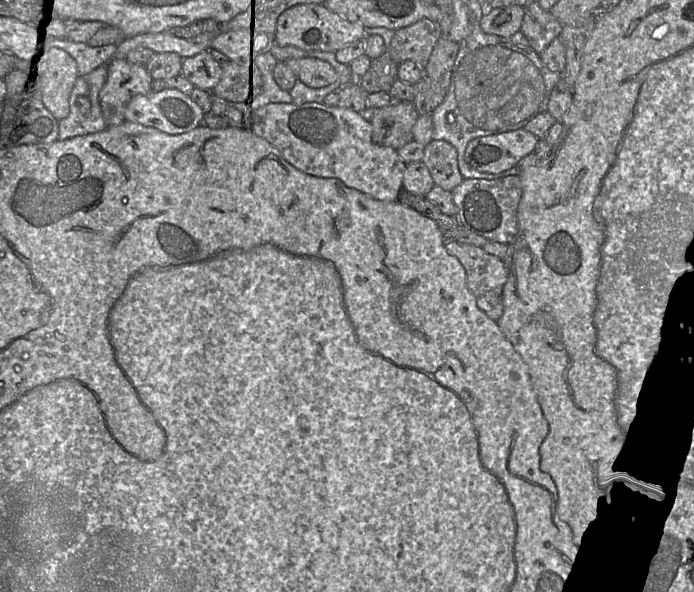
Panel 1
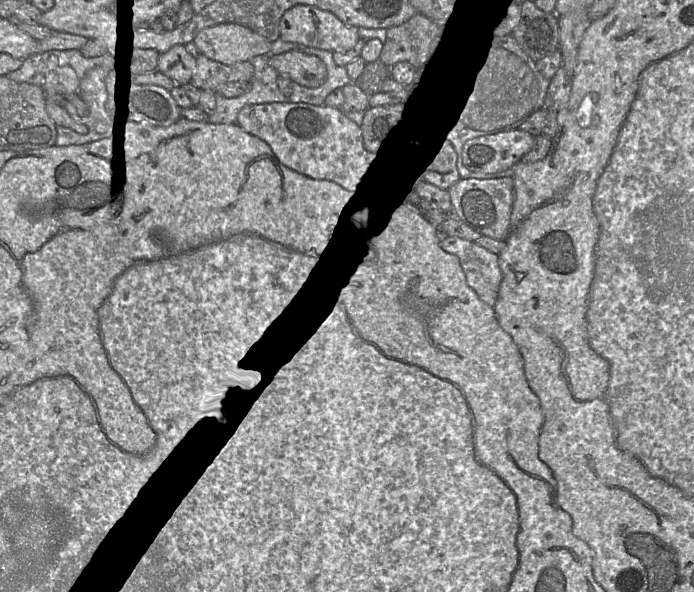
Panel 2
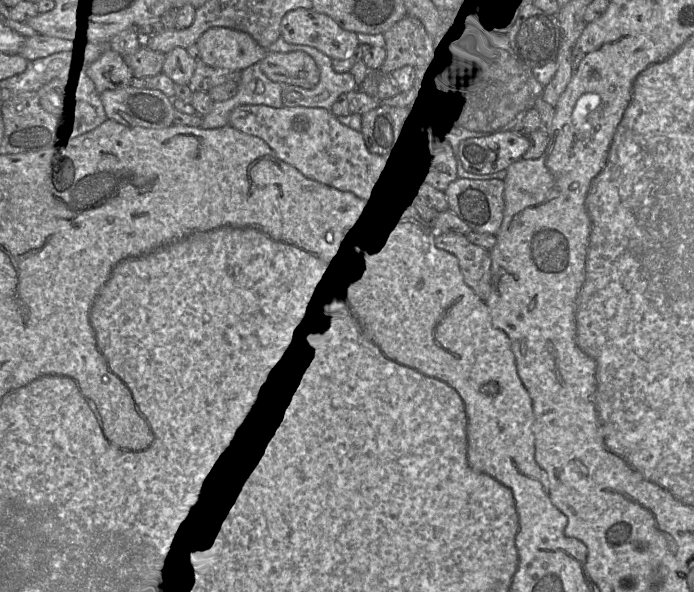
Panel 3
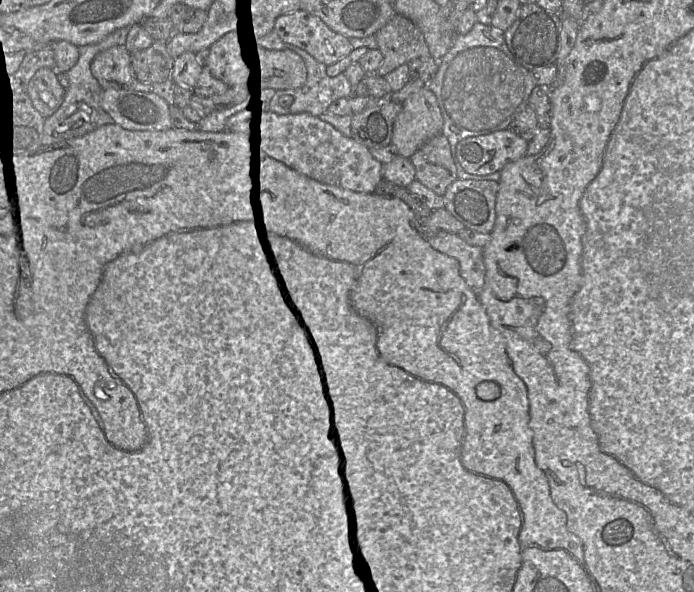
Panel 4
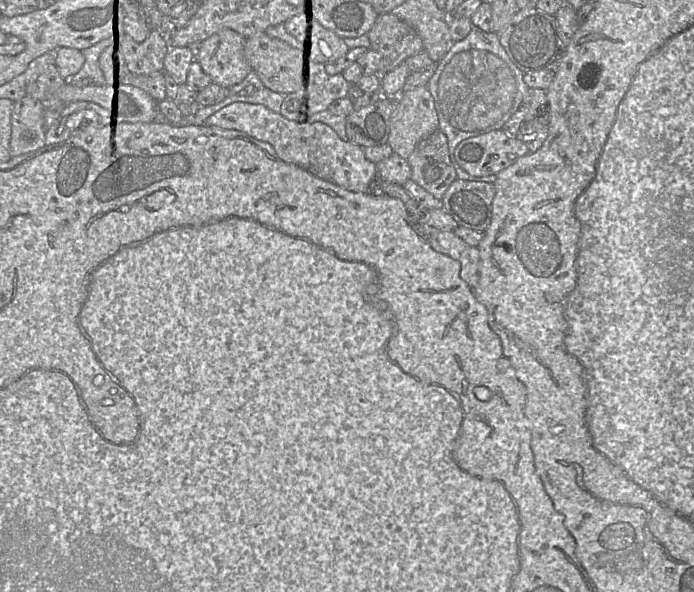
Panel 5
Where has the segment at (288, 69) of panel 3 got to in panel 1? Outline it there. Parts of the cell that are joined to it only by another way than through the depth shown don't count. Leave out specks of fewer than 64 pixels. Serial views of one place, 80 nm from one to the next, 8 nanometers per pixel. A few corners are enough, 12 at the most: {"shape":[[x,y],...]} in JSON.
{"shape":[[314,57],[283,61],[310,88],[337,81],[326,61]]}

